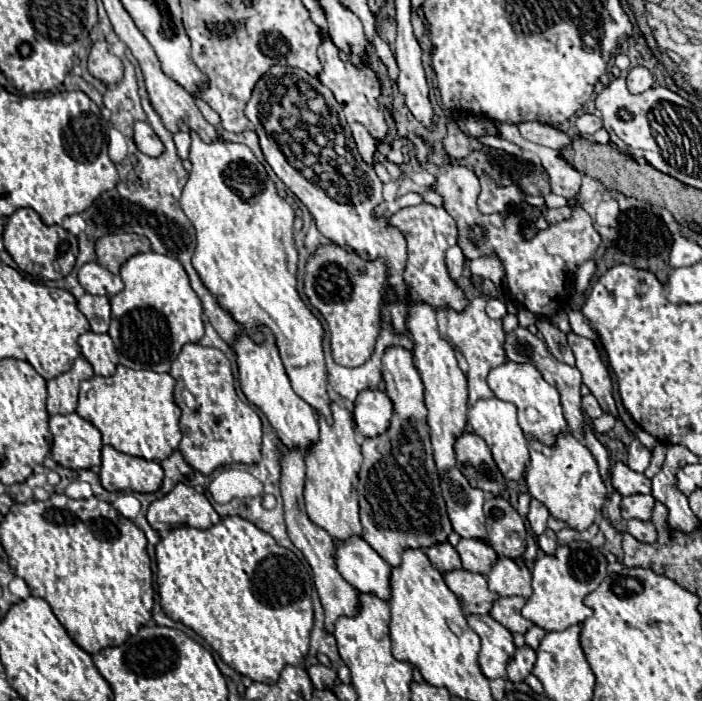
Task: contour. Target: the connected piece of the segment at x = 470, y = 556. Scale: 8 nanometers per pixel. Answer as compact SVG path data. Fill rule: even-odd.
M461 538L455 548L461 556L463 568L471 570L471 572L487 574L491 570L491 566L495 564L495 560L497 560L497 552L493 552L493 548L485 540Z

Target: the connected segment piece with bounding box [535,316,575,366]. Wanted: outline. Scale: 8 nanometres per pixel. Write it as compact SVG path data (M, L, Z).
M539 316L539 318L535 320L535 326L537 326L539 332L543 334L543 338L545 338L547 346L549 346L549 352L551 352L559 362L565 362L565 364L569 364L569 366L575 366L575 358L573 358L573 352L571 352L571 348L569 348L569 344L567 344L567 336L565 336L561 330L553 328L551 322L549 322L547 318L543 318L543 316Z

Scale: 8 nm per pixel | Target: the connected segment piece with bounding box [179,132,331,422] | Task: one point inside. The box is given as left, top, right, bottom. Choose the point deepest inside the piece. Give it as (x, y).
(245, 254)

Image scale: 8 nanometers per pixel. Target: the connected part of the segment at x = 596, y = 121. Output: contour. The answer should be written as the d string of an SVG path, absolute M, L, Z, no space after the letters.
M579 114L575 120L575 128L583 134L583 136L591 136L595 134L599 128L603 128L603 122L599 116L595 114Z

